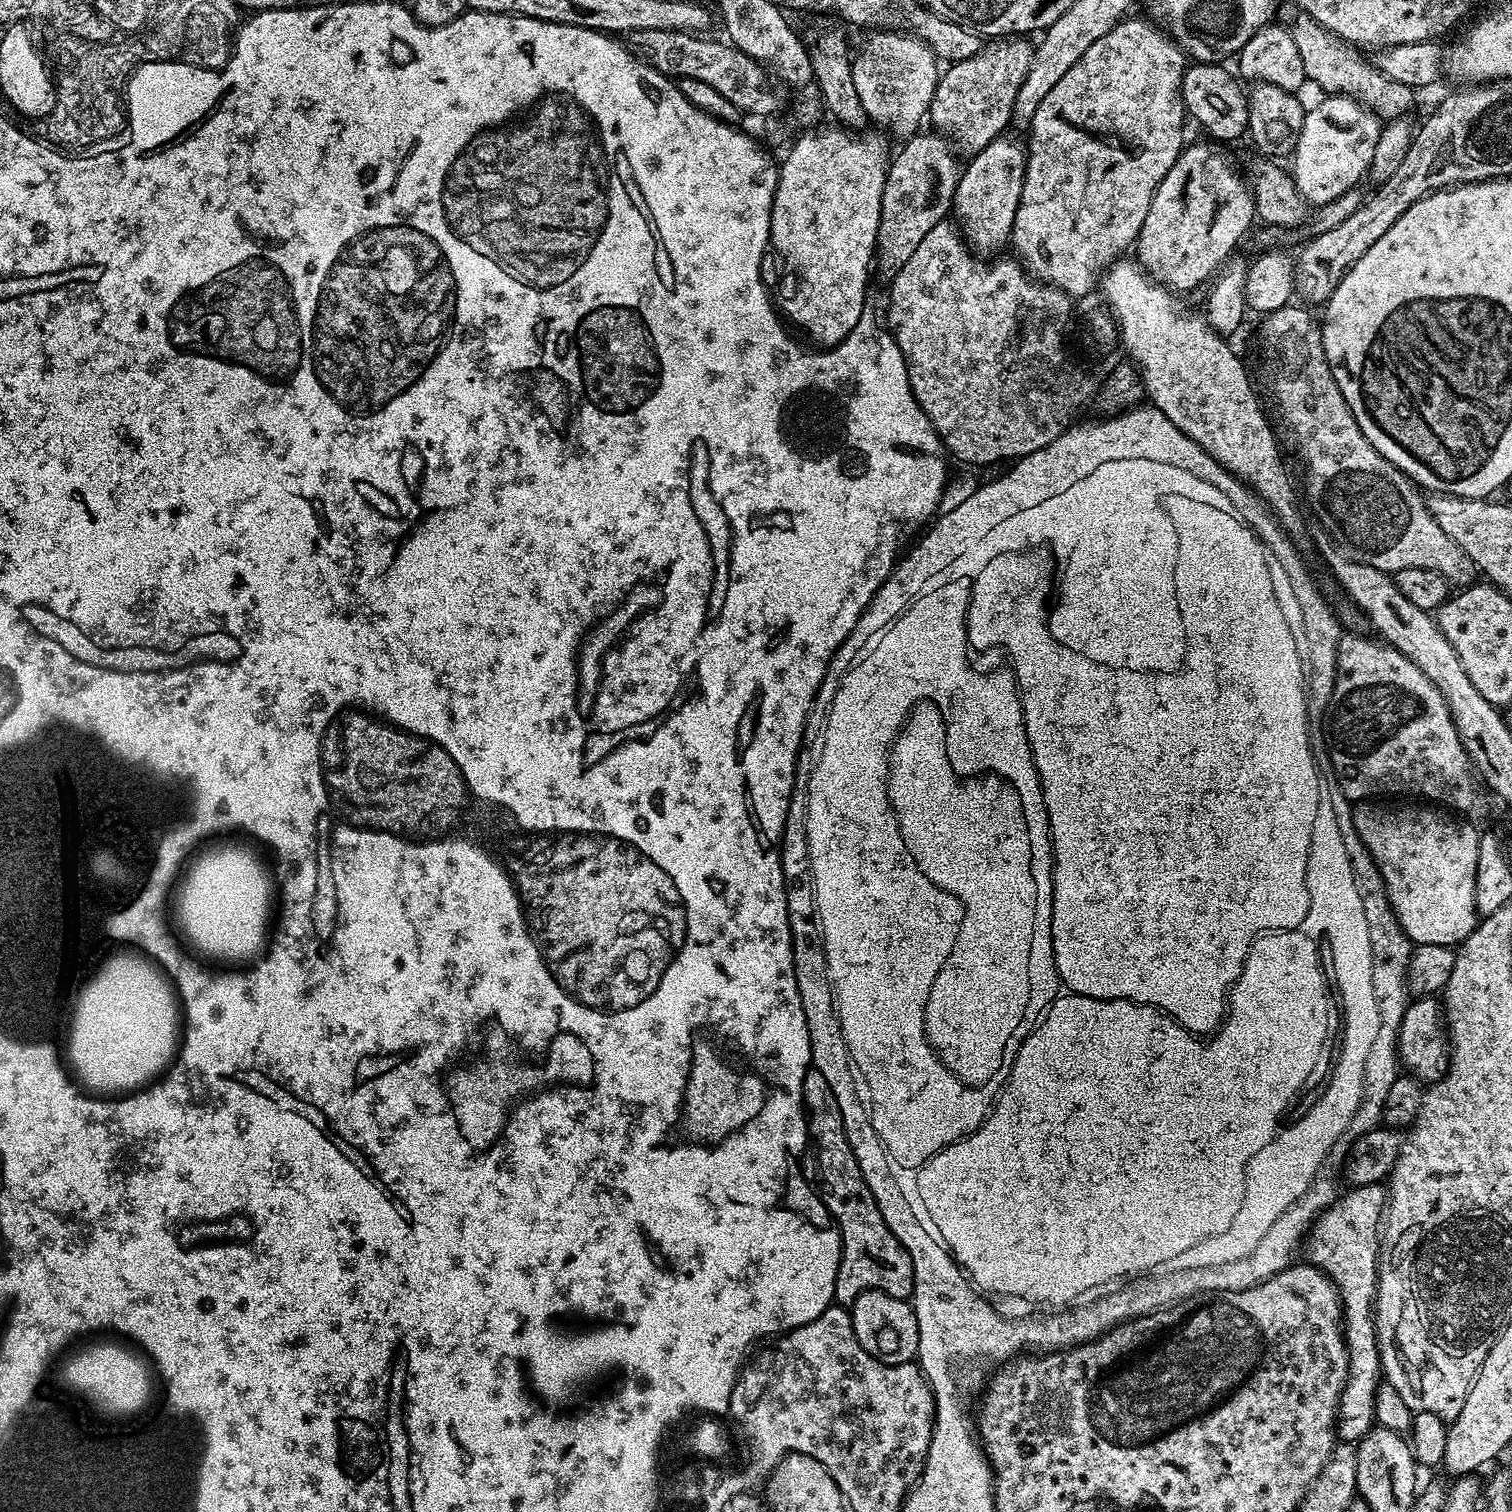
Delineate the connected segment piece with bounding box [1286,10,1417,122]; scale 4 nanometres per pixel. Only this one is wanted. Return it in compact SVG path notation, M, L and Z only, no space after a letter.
M1293 11L1293 16L1286 21L1286 27L1294 38L1294 46L1298 46L1298 54L1302 54L1302 70L1309 81L1312 80L1324 94L1348 96L1364 105L1368 111L1379 116L1381 121L1397 120L1405 115L1408 107L1415 102L1417 93L1402 82L1394 82L1394 78L1386 78L1377 70L1375 63L1368 60L1363 51L1347 44L1339 36L1327 32L1321 24L1310 18L1308 12Z

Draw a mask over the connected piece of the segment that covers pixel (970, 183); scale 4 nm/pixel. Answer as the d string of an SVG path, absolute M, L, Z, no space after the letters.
M1005 134L998 137L994 142L990 142L990 146L975 153L969 159L972 160L969 164L963 165L952 199L952 212L968 247L973 253L984 258L1003 253L1000 251L1003 250L1004 244L1006 248L1011 241L1014 214L1022 198L1028 153L1021 141L1019 144L1018 141L1011 140L1010 136Z

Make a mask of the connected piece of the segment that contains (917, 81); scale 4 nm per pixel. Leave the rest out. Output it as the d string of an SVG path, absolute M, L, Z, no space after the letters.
M874 30L867 36L852 62L854 88L862 108L879 129L909 139L919 133L931 111L940 73L938 58L924 40L904 30Z

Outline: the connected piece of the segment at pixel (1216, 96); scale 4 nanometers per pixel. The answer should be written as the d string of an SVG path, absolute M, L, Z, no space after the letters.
M1199 62L1185 67L1184 81L1180 91L1187 115L1191 119L1193 116L1212 135L1209 137L1216 142L1236 140L1248 131L1248 92L1246 88L1243 88L1245 85L1235 75L1232 77L1224 67L1223 63L1202 64Z

